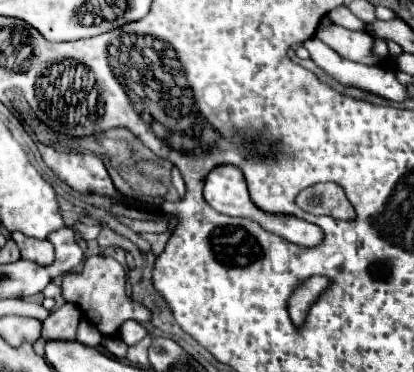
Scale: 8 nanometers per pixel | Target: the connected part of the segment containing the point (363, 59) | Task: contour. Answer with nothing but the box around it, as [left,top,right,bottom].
[316,24,380,64]

